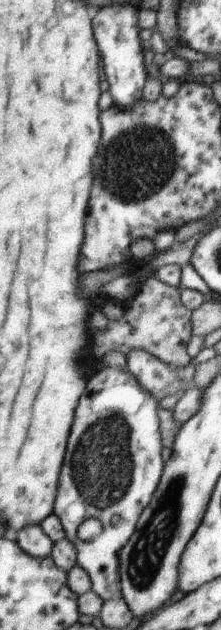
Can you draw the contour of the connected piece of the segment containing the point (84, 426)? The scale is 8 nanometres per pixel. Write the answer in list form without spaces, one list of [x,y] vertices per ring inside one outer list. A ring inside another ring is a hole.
[[[106,365],[89,381],[87,391],[77,409],[77,423],[73,425],[69,459],[65,463],[65,475],[61,479],[61,491],[55,512],[63,519],[68,538],[77,546],[79,565],[92,577],[93,591],[101,595],[105,601],[121,596],[121,550],[133,535],[137,520],[143,509],[149,505],[163,473],[163,443],[159,431],[161,421],[157,415],[157,407],[157,399],[141,387],[128,368]],[[95,518],[103,521],[103,533],[93,541],[83,541],[79,537],[79,527],[88,519]]]

